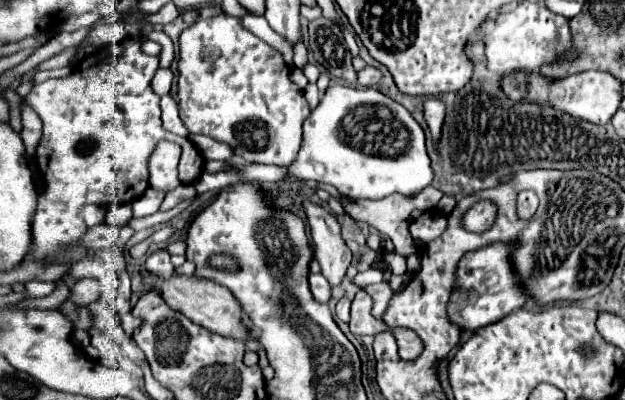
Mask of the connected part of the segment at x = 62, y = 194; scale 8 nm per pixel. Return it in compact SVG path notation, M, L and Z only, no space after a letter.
M126 38L124 42L120 42L120 44L116 44L116 46L100 48L100 50L94 52L92 56L86 56L84 60L80 60L80 62L76 64L76 68L72 70L70 76L66 76L66 78L50 78L50 80L46 80L46 82L42 82L42 84L34 84L32 90L30 90L30 94L24 98L26 104L28 104L28 106L40 116L40 120L44 122L44 134L42 134L40 146L38 146L38 150L36 150L36 162L38 162L38 168L40 168L40 172L42 172L42 176L44 176L44 184L46 184L46 186L44 186L44 194L40 194L40 198L38 198L38 206L36 206L34 216L32 216L32 240L34 240L34 244L36 244L34 260L38 260L38 262L46 262L46 258L58 254L62 248L72 246L72 244L78 244L78 240L80 240L80 238L84 236L84 232L86 232L86 230L80 230L80 224L78 224L78 220L82 219L82 221L84 221L82 214L80 214L82 206L90 206L90 226L87 226L90 228L97 225L92 224L92 206L106 206L106 214L108 214L116 204L126 204L126 202L134 202L136 198L140 198L140 196L146 192L146 188L148 188L148 158L152 156L152 152L154 152L154 148L156 148L156 144L158 144L160 140L176 142L176 144L182 148L180 166L178 166L178 170L180 170L180 182L192 184L192 182L202 174L202 156L200 156L198 148L196 148L188 138L174 136L174 134L170 134L170 132L166 132L166 130L162 128L162 120L160 120L160 96L154 94L154 90L150 88L150 80L152 80L154 72L158 70L158 58L156 58L156 56L144 54L144 52L140 50L140 44L142 44L142 38Z

